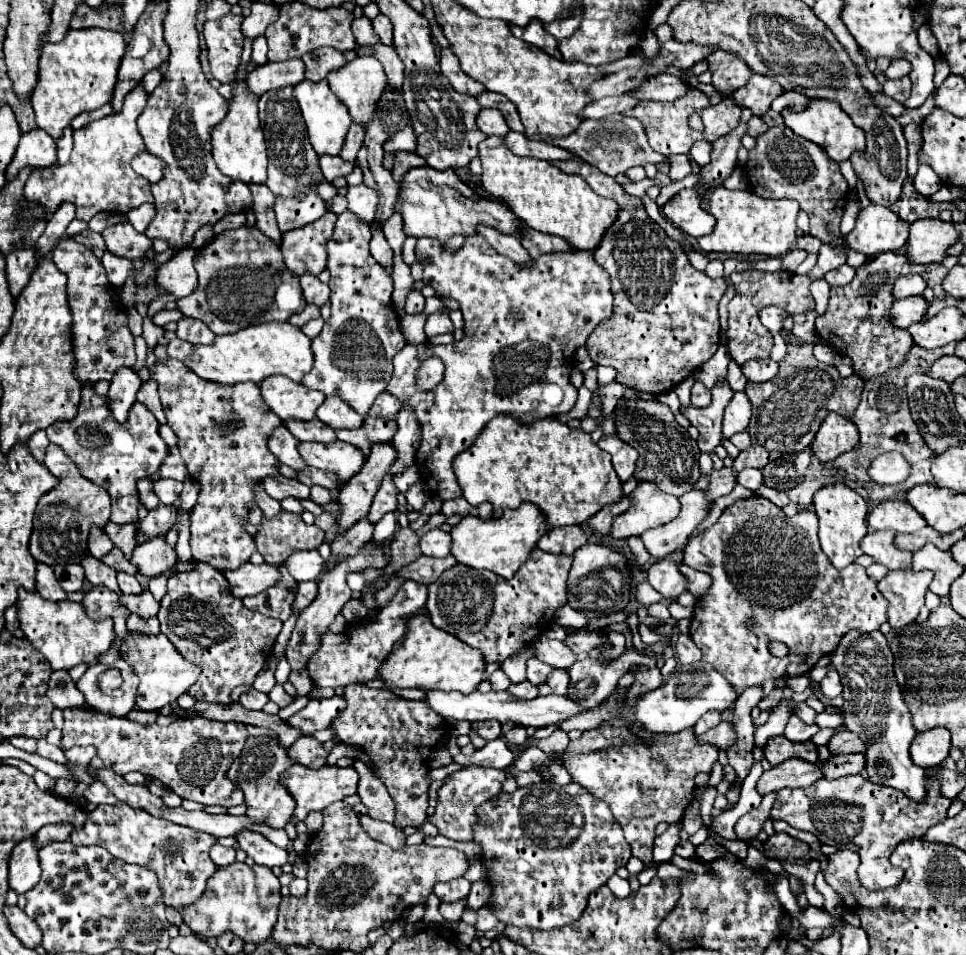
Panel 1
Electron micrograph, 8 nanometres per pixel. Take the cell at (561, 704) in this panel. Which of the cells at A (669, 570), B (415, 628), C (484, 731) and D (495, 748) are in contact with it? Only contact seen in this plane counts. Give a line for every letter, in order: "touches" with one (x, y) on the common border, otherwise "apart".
A: apart
B: touches (452, 690)
C: touches (486, 720)
D: apart

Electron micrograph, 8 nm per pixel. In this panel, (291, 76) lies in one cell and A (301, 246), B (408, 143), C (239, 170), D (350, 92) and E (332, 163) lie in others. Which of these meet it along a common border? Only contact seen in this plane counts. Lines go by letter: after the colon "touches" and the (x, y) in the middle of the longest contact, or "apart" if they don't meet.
A: apart
B: apart
C: touches (249, 91)
D: apart
E: apart

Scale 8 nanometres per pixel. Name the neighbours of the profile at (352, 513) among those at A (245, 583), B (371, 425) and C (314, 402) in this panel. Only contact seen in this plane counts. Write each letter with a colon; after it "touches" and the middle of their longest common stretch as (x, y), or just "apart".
A: apart
B: touches (378, 442)
C: apart

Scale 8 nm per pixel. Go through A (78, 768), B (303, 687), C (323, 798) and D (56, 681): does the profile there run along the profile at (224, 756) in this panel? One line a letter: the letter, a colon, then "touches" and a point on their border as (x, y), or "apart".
A: touches (82, 745)
B: apart
C: apart
D: touches (74, 706)

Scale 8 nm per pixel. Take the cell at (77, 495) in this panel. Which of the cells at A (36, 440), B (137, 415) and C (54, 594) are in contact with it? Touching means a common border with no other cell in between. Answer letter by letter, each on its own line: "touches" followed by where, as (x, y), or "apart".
A: touches (45, 452)
B: touches (86, 476)
C: touches (46, 563)

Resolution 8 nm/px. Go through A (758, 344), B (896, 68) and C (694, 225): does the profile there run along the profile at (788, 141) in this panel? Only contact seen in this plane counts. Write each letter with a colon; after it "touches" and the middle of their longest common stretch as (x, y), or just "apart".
A: touches (833, 243)
B: apart
C: apart

